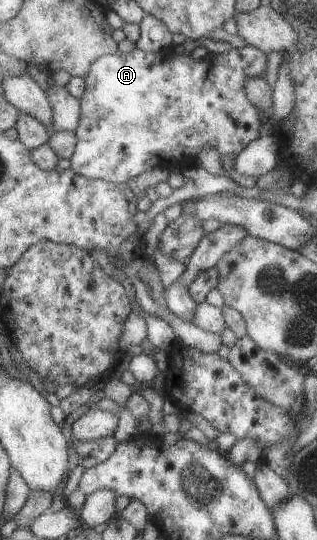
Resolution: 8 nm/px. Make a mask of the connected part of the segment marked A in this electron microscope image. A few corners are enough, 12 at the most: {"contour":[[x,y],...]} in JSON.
{"contour":[[269,53],[101,57],[77,173],[115,184],[240,155]]}

